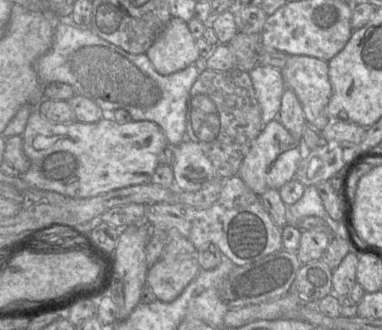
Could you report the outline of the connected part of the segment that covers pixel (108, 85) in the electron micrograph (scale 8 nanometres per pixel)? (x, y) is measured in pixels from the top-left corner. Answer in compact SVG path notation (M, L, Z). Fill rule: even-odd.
M57 17L54 25L52 46L35 64L42 84L69 84L75 94L92 100L104 113L122 108L129 112L133 121L155 122L174 146L186 139L187 99L200 73L207 69L204 57L200 56L183 70L162 75L156 71L146 53L129 53L101 38L90 27L78 27L69 19Z

